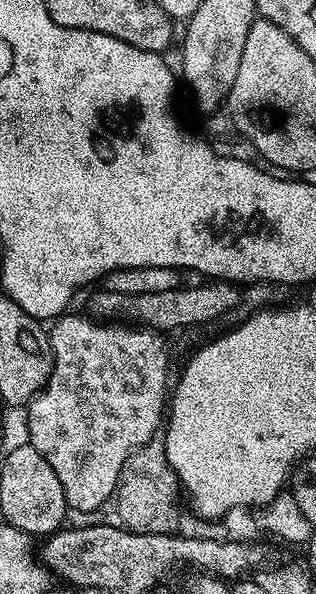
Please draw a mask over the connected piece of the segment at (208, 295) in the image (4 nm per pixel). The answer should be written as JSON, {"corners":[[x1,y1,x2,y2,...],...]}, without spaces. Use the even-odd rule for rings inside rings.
{"corners":[[207,280,204,286,181,284,169,292,149,292,145,296,125,296,121,292,109,292,105,288,91,298,90,313,99,320,122,320,127,324,138,324,160,332,187,330,190,326,203,326,223,318,239,302,238,285,218,280]]}

